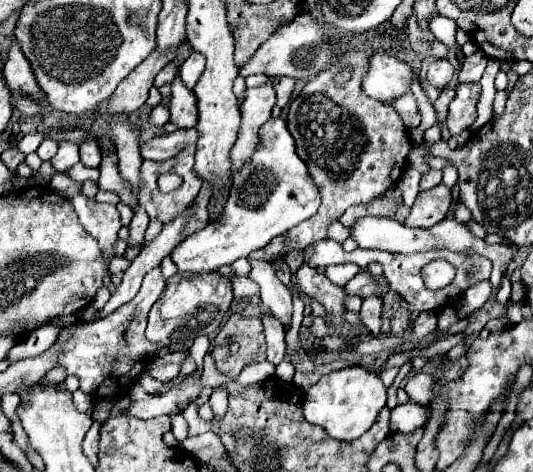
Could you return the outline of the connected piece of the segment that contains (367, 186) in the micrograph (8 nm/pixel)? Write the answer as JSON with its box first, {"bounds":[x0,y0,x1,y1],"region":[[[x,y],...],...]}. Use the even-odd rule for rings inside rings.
{"bounds":[286,43,410,249],"region":[[[370,43],[350,47],[334,65],[330,65],[330,69],[324,69],[310,79],[288,107],[286,121],[292,137],[296,139],[298,157],[308,165],[322,195],[318,213],[288,231],[288,237],[292,239],[288,249],[304,249],[314,241],[324,239],[326,227],[332,221],[338,221],[350,205],[370,203],[384,195],[394,187],[406,167],[410,137],[400,115],[390,105],[366,97],[362,89],[362,73],[370,69],[368,63],[372,53],[374,49],[370,49]],[[346,65],[354,67],[352,79],[344,87],[336,87],[332,75]]]}

